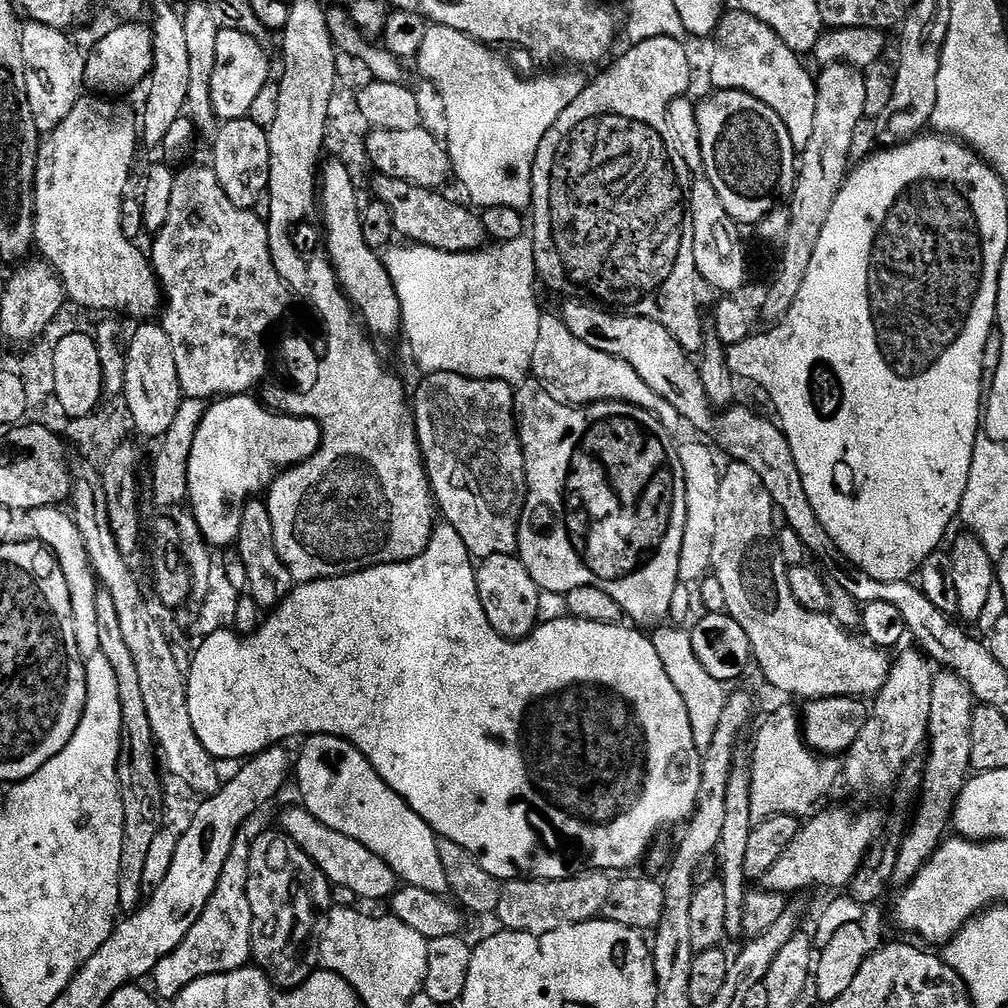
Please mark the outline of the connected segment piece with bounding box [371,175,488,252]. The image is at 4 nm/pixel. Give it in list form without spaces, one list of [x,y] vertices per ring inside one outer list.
[[[377,175],[375,179],[371,195],[390,206],[394,226],[401,237],[408,239],[405,241],[443,252],[474,252],[485,247],[488,231],[484,229],[483,219],[471,207],[463,208],[447,200],[443,191],[423,188],[402,178]]]

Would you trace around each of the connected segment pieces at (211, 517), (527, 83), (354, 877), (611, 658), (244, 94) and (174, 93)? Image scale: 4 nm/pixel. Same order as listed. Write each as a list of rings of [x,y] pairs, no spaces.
[[[252,394],[225,396],[209,403],[194,434],[194,444],[189,454],[186,500],[188,504],[192,503],[190,513],[197,520],[205,542],[216,550],[235,545],[244,506],[249,500],[259,497],[281,470],[301,464],[320,449],[320,424],[316,420],[289,416],[271,407],[263,408],[254,397]]]
[[[432,24],[426,30],[426,38],[420,52],[414,57],[414,63],[420,67],[419,75],[425,81],[429,76],[436,76],[436,80],[440,80],[436,92],[444,103],[444,120],[448,123],[448,159],[452,162],[455,179],[460,179],[461,186],[473,200],[471,203],[480,210],[490,206],[528,210],[532,204],[532,171],[538,146],[542,146],[542,138],[546,138],[554,122],[558,122],[562,110],[566,110],[566,106],[570,106],[570,102],[582,94],[586,77],[583,76],[583,71],[572,70],[576,72],[556,72],[553,76],[536,76],[533,80],[523,80],[522,77],[515,76],[492,52],[495,51],[489,45],[472,36],[448,25]]]
[[[303,806],[288,808],[280,816],[279,831],[297,844],[320,867],[329,884],[347,886],[353,889],[361,901],[387,901],[398,888],[398,878],[374,850],[366,850],[362,842],[354,842],[354,838],[346,838],[346,834],[338,834],[338,830],[330,830],[314,814],[310,814]]]
[[[440,522],[432,529],[432,541],[428,544],[427,550],[418,558],[409,560],[407,564],[379,564],[376,568],[363,568],[360,572],[345,572],[342,576],[331,576],[325,580],[315,580],[309,584],[296,584],[284,601],[276,608],[267,613],[266,619],[256,629],[252,635],[240,635],[235,630],[215,630],[209,631],[204,636],[205,640],[201,642],[200,649],[191,653],[192,665],[189,674],[186,677],[188,682],[188,705],[190,706],[190,722],[194,722],[194,734],[198,734],[198,742],[211,755],[213,760],[238,760],[243,761],[245,758],[251,758],[266,751],[268,748],[275,748],[283,745],[284,740],[292,740],[295,736],[307,738],[310,736],[341,736],[346,742],[353,746],[364,755],[374,766],[376,773],[388,783],[388,785],[400,797],[417,812],[425,822],[430,825],[437,837],[458,842],[462,850],[466,850],[476,859],[478,866],[486,870],[501,882],[509,880],[569,880],[579,873],[585,873],[589,870],[599,870],[604,873],[611,873],[612,868],[624,868],[620,870],[632,870],[636,863],[645,859],[646,853],[653,847],[656,835],[659,834],[660,828],[667,824],[683,825],[691,817],[693,810],[696,809],[698,802],[698,788],[702,786],[702,753],[694,744],[694,733],[690,726],[690,717],[686,712],[686,705],[682,695],[675,689],[670,677],[666,674],[666,667],[662,664],[658,652],[651,639],[644,637],[643,631],[635,627],[621,626],[620,624],[599,624],[598,622],[586,622],[585,620],[574,620],[563,618],[564,620],[552,620],[549,624],[541,623],[525,636],[523,640],[507,640],[506,637],[500,636],[494,626],[486,618],[486,610],[482,610],[482,602],[478,594],[476,585],[476,569],[474,558],[466,550],[466,542],[447,522]]]
[[[222,29],[218,34],[218,58],[212,79],[212,111],[217,121],[242,120],[256,104],[256,99],[268,84],[268,56],[261,41],[240,33]]]
[[[160,8],[156,21],[151,21],[152,30],[152,70],[147,81],[148,97],[144,100],[142,112],[142,144],[159,149],[170,131],[170,126],[183,117],[188,102],[190,88],[190,50],[186,47],[186,26],[183,15],[172,8]]]

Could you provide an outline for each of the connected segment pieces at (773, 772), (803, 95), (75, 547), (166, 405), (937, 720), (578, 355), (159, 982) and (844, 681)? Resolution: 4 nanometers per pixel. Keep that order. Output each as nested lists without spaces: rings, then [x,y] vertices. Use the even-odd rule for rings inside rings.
[[[789,706],[782,710],[765,715],[760,721],[760,729],[756,732],[756,748],[760,751],[760,770],[758,766],[758,776],[764,780],[768,780],[768,784],[772,787],[772,800],[777,805],[779,811],[788,812],[794,817],[799,817],[800,812],[811,813],[813,811],[812,804],[816,804],[820,800],[820,795],[827,788],[836,788],[842,764],[839,759],[833,758],[828,754],[817,754],[808,746],[803,735],[801,725],[798,723],[798,712],[795,707]]]
[[[743,10],[732,11],[725,11],[714,33],[716,53],[712,56],[713,85],[711,87],[726,92],[745,92],[758,98],[766,106],[770,106],[770,110],[774,110],[774,114],[782,118],[790,134],[790,142],[796,147],[797,153],[802,154],[806,146],[810,146],[810,138],[814,138],[814,110],[818,110],[813,73],[810,74],[804,69],[804,64],[800,61],[803,59],[792,52],[790,46],[786,46],[786,42],[782,42],[782,38],[778,38],[778,34],[774,34],[774,30],[768,24]]]
[[[63,507],[36,508],[27,513],[26,520],[32,523],[35,539],[51,548],[56,556],[58,566],[62,566],[62,574],[66,578],[66,586],[70,589],[70,610],[74,610],[74,638],[78,638],[78,650],[87,658],[100,651],[98,642],[98,592],[100,591],[96,571],[92,568],[90,554],[86,554],[86,542],[82,542],[82,534],[78,534],[78,526],[74,522],[71,511]]]
[[[144,322],[140,329],[132,336],[132,341],[127,341],[126,344],[126,355],[128,361],[126,362],[126,386],[124,387],[124,394],[122,397],[123,403],[128,403],[128,412],[132,415],[132,424],[141,432],[144,436],[155,436],[155,438],[161,438],[166,435],[167,431],[170,430],[170,426],[174,423],[175,415],[178,414],[178,408],[182,401],[182,393],[180,390],[180,383],[178,382],[178,366],[174,366],[174,350],[170,347],[170,338],[166,338],[166,330],[159,323],[156,322]]]
[[[937,671],[930,698],[925,782],[919,794],[918,807],[911,817],[910,827],[899,846],[897,864],[894,866],[891,881],[895,887],[898,886],[897,889],[903,890],[908,887],[920,873],[922,866],[926,866],[928,859],[940,847],[946,836],[944,831],[949,831],[956,799],[962,794],[964,784],[973,771],[970,762],[970,722],[974,718],[977,706],[978,701],[972,695],[970,686],[957,672]]]
[[[541,315],[538,322],[538,342],[534,346],[534,362],[531,375],[539,380],[541,386],[554,398],[565,404],[587,406],[603,404],[605,400],[617,400],[619,404],[633,404],[652,412],[671,433],[681,427],[682,421],[678,410],[666,402],[666,398],[658,398],[646,382],[642,382],[638,370],[622,358],[614,358],[602,350],[594,350],[594,346],[586,346],[586,342],[578,342],[574,334],[564,325],[559,315]]]
[[[256,816],[246,818],[234,838],[234,846],[230,850],[230,858],[226,858],[226,866],[222,866],[218,886],[210,902],[202,910],[198,922],[190,926],[190,934],[186,934],[180,945],[170,954],[166,954],[166,958],[162,958],[153,970],[150,980],[151,983],[156,983],[154,992],[161,1001],[175,1000],[186,986],[190,986],[190,982],[198,978],[233,972],[245,967],[252,960],[252,911],[248,897],[248,867],[252,841],[262,831],[261,825],[256,825],[257,822]]]
[[[735,462],[729,465],[723,469],[718,486],[718,523],[714,533],[711,575],[716,576],[723,587],[727,615],[732,616],[734,622],[746,630],[746,638],[750,638],[755,667],[760,667],[759,675],[788,692],[792,698],[801,696],[804,702],[835,696],[875,697],[892,670],[889,653],[865,642],[836,623],[831,615],[798,606],[798,598],[794,598],[790,591],[790,565],[782,558],[780,538],[774,526],[770,490],[762,486],[762,478],[758,478],[750,466]]]

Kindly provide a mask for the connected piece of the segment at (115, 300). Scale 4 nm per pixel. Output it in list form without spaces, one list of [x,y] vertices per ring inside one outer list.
[[[88,94],[81,98],[66,118],[54,131],[43,137],[40,153],[36,159],[36,239],[35,247],[40,248],[39,255],[47,260],[55,272],[60,275],[64,283],[64,295],[69,301],[72,300],[80,308],[93,308],[100,314],[120,314],[116,312],[129,312],[132,316],[144,316],[140,318],[152,318],[161,311],[162,293],[160,281],[156,279],[156,272],[152,269],[149,257],[139,252],[137,245],[128,240],[123,234],[121,222],[121,208],[126,197],[124,187],[128,184],[128,175],[132,172],[132,163],[136,160],[136,144],[138,148],[138,116],[131,112],[124,104],[115,104],[117,101],[112,98],[101,98],[96,94]]]

